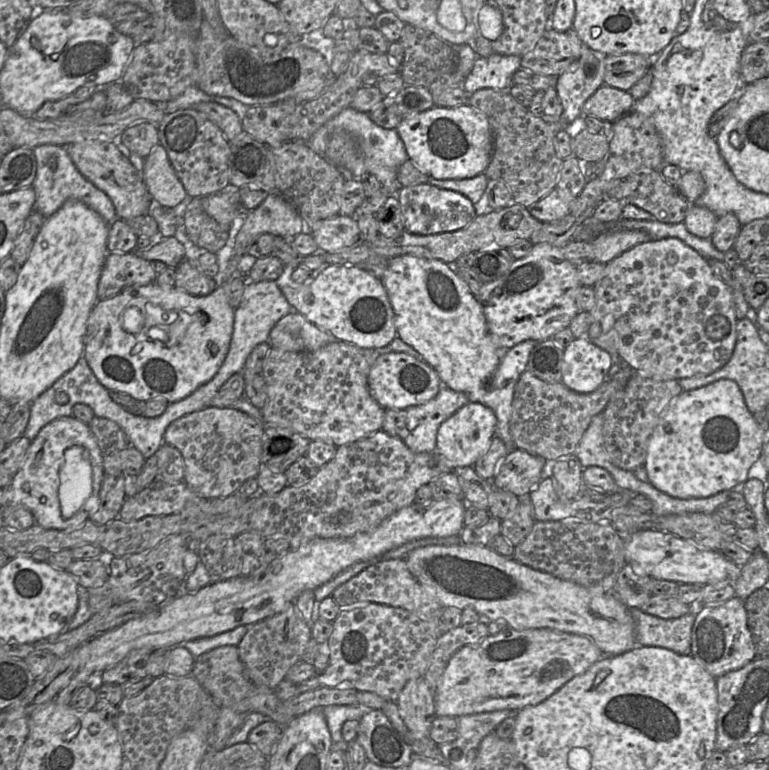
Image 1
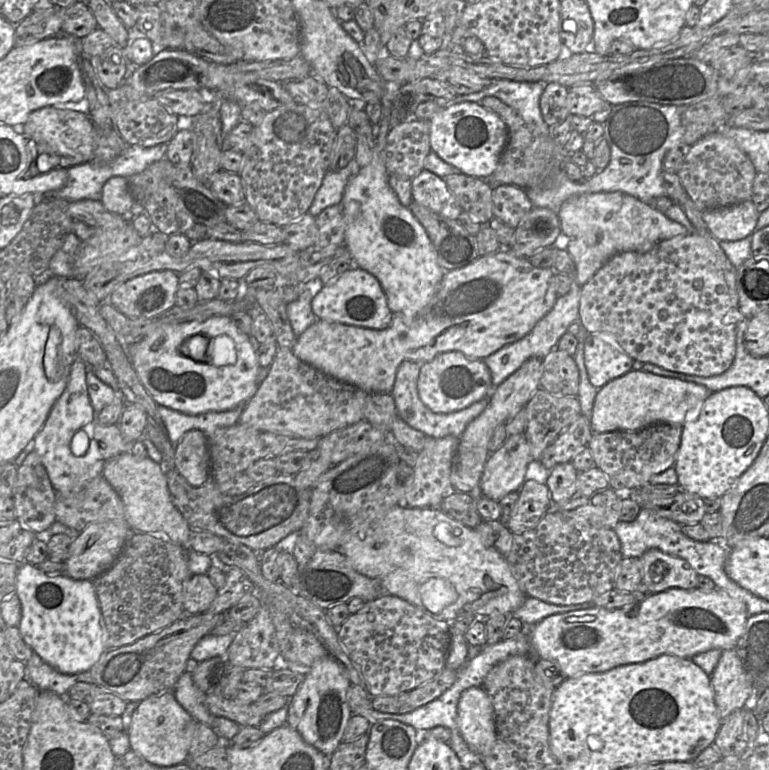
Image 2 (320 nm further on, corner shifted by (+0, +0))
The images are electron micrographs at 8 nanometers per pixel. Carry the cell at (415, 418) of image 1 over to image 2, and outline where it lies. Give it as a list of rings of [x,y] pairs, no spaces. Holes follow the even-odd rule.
[[[405,360],[397,368],[391,395],[395,401],[397,415],[410,427],[424,433],[427,437],[443,438],[446,436],[458,437],[466,426],[479,416],[486,408],[493,395],[494,388],[490,388],[485,397],[462,410],[451,413],[435,413],[426,407],[418,396],[417,381],[420,368],[424,363]]]

